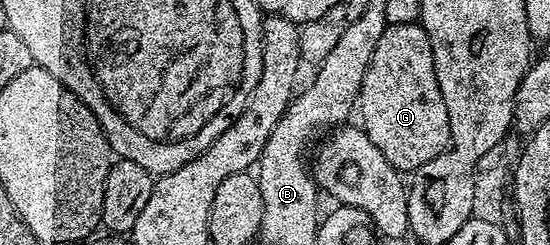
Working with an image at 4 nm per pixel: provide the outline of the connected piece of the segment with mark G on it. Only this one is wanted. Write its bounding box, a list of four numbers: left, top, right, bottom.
[359,23,450,173]

